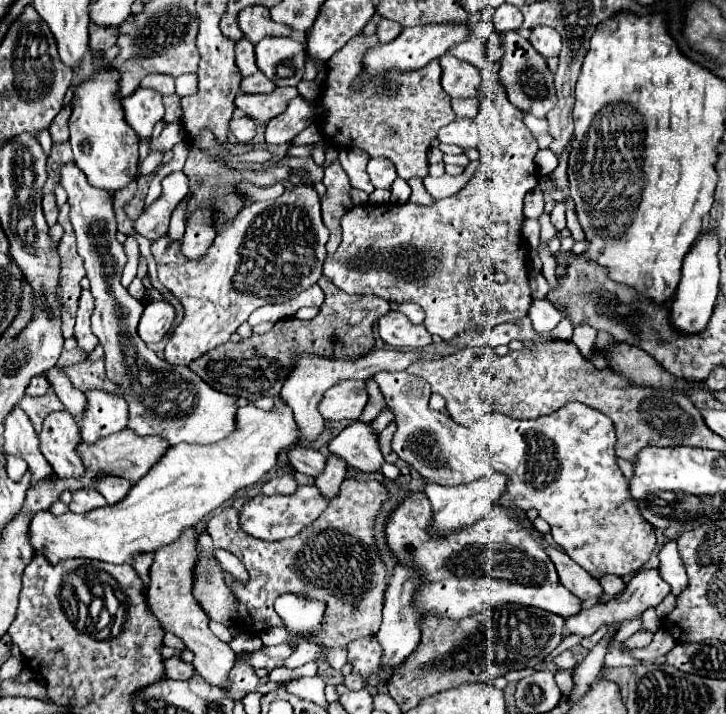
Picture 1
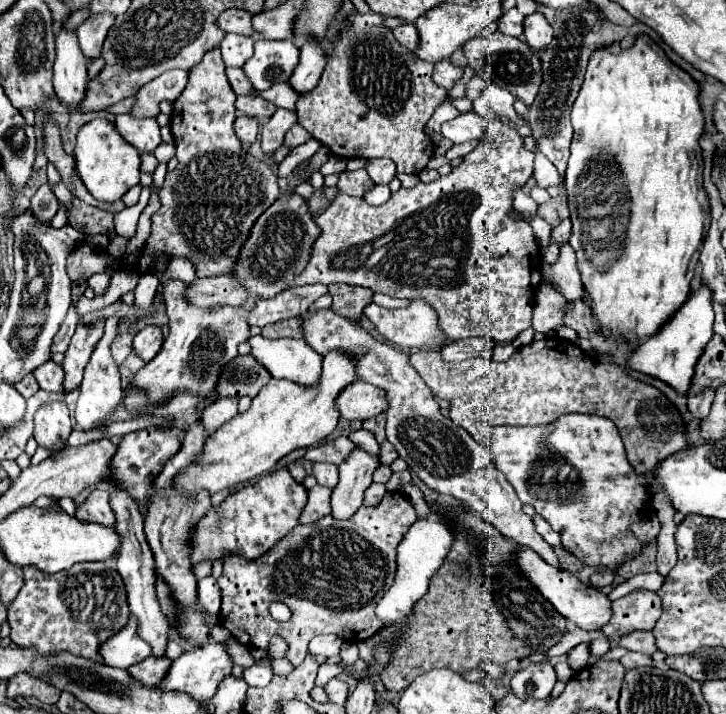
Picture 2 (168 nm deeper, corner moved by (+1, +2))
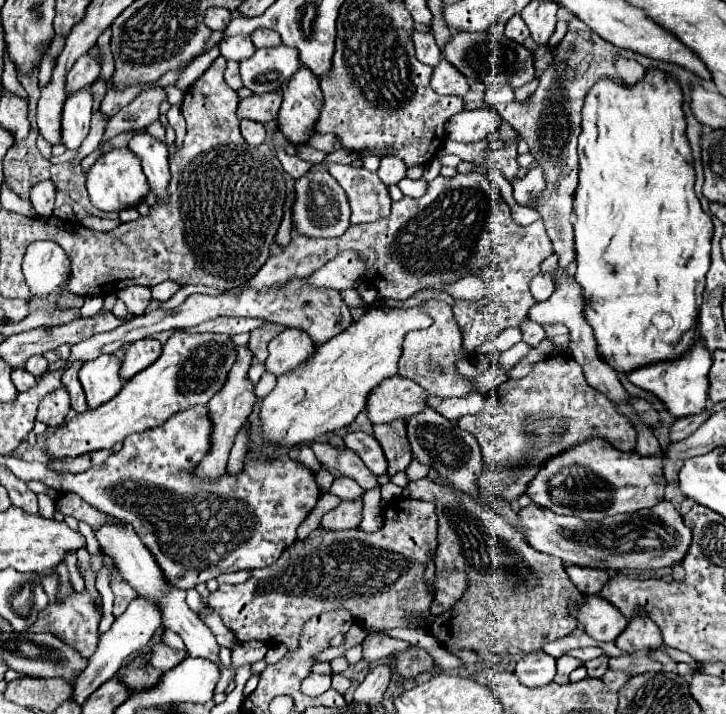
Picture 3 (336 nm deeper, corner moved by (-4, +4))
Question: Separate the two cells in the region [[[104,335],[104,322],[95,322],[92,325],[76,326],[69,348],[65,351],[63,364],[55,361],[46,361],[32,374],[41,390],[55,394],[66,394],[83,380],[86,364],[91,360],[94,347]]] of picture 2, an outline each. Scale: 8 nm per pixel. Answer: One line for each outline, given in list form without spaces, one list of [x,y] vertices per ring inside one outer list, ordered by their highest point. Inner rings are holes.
[[[104,322],[92,325],[76,326],[69,348],[65,351],[62,370],[65,373],[64,388],[66,393],[80,386],[86,364],[91,360],[94,347],[104,335]]]
[[[46,361],[41,367],[32,372],[39,388],[49,393],[66,394],[64,388],[65,373],[62,364]]]

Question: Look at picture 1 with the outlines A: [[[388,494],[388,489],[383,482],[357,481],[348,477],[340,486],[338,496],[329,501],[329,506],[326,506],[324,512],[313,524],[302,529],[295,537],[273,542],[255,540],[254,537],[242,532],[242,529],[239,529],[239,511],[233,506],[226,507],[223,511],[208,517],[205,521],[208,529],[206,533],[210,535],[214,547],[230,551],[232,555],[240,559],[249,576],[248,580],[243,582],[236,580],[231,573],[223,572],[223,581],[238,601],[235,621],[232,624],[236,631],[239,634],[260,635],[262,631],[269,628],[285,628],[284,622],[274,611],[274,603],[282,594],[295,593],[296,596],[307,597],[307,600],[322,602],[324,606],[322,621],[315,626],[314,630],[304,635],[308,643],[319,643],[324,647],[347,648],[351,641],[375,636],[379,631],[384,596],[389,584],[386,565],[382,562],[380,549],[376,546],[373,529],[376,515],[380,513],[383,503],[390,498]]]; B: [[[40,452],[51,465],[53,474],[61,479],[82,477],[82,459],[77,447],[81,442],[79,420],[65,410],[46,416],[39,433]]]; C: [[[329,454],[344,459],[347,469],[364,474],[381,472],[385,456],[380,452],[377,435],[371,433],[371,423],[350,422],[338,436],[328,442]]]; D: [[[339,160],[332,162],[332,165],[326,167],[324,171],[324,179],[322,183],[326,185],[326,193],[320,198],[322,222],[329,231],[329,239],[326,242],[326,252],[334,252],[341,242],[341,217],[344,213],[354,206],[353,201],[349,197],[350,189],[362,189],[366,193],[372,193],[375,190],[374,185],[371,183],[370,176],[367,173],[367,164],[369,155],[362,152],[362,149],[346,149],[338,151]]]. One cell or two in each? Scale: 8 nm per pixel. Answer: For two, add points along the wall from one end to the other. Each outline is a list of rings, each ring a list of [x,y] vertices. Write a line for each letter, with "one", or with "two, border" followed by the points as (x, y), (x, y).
A: one
B: one
C: one
D: two, border (339, 160), (338, 164), (347, 176), (351, 187)

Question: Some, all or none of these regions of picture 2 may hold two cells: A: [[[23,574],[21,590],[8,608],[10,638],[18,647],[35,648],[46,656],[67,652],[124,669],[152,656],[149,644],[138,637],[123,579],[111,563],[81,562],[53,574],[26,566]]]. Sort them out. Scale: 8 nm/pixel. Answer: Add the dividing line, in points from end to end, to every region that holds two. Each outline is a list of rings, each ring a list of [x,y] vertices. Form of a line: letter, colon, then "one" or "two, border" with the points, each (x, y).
A: two, border (131, 614), (125, 625), (109, 637), (98, 649), (102, 663)

